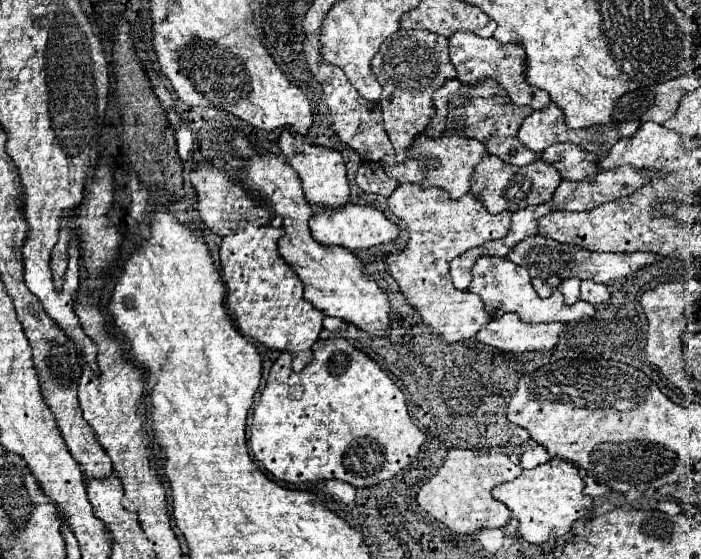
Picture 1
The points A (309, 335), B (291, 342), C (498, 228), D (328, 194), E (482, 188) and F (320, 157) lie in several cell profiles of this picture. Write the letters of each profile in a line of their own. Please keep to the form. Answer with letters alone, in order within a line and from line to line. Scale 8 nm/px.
A B
C
D F
E

